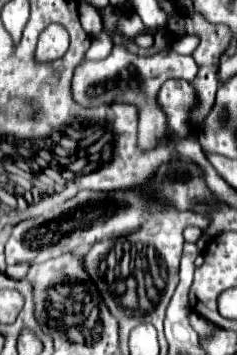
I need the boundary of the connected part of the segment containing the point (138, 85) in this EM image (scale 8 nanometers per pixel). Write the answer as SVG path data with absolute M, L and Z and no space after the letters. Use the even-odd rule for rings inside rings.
M119 44L105 60L87 60L75 68L73 74L73 96L81 106L99 106L111 102L131 102L139 106L139 144L141 148L153 148L161 138L167 136L165 114L157 110L157 90L169 78L193 80L197 74L197 64L191 56L181 56L175 50L163 50L153 56L139 56L127 50L127 46Z

